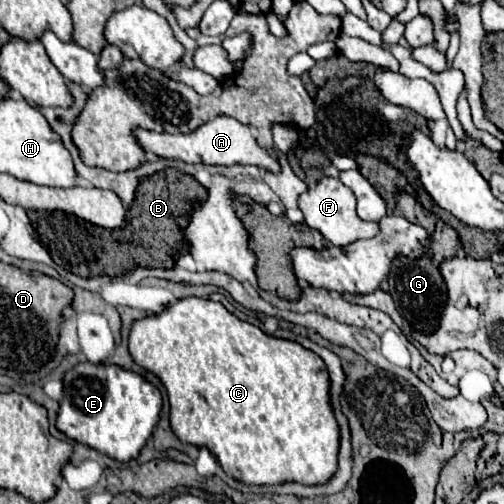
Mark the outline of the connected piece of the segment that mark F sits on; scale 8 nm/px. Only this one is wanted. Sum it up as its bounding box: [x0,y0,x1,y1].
[299,178,379,246]

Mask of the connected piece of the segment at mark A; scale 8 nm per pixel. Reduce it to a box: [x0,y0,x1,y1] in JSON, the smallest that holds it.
[133,116,279,172]

